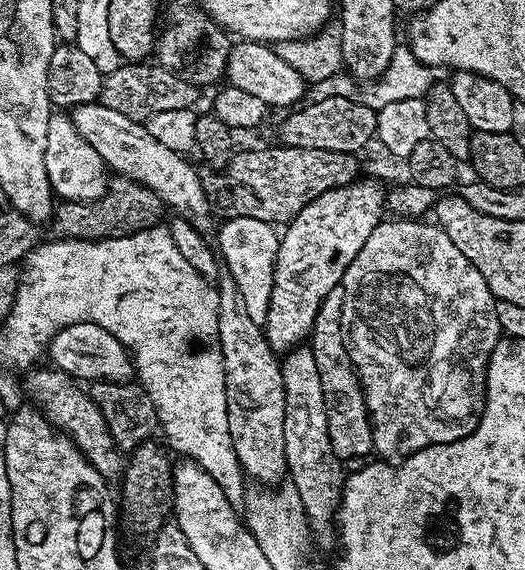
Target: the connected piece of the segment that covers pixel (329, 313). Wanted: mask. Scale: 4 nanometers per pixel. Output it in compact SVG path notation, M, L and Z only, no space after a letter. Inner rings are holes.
M337 288L322 300L318 316L312 325L310 349L314 364L318 364L318 376L322 379L322 396L326 400L326 428L330 428L330 444L342 460L348 458L367 459L373 453L372 419L368 416L368 405L364 399L364 388L356 369L352 367L350 356L346 352L344 333L342 332L342 304L344 291Z

